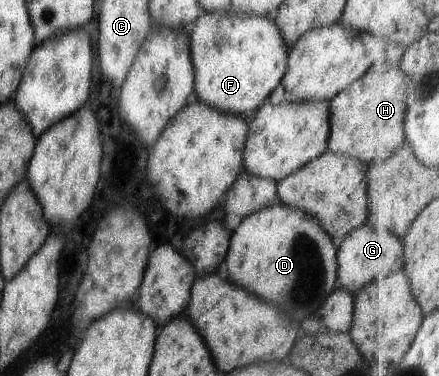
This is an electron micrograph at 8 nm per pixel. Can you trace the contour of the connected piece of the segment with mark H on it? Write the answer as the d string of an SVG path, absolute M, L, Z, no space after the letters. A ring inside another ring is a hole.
M395 58L390 66L368 69L350 86L346 86L338 96L334 96L330 100L330 132L327 151L344 156L352 154L354 160L364 158L368 162L378 158L384 158L384 160L392 158L394 152L402 148L402 144L406 142L410 80L412 78L402 70L402 65ZM362 126L364 126L364 138L362 138Z

